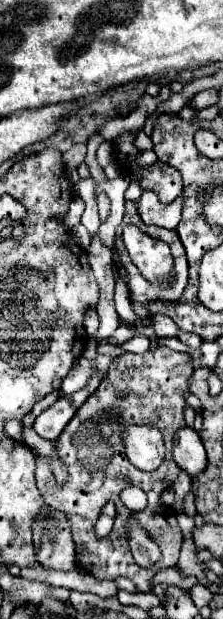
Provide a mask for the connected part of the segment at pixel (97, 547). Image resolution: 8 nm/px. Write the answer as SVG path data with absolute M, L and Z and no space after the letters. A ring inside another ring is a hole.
M160 345L156 353L152 351L124 353L120 361L116 361L116 365L112 365L112 369L106 373L106 379L100 383L96 393L92 393L92 397L88 397L88 401L76 411L76 415L72 417L72 421L66 425L64 433L56 441L60 459L68 465L66 485L64 487L56 485L48 457L36 457L36 482L40 495L46 505L66 513L76 543L76 563L82 571L94 575L96 579L114 581L116 577L128 577L130 581L134 581L138 591L148 593L152 589L150 581L154 573L162 567L176 567L178 563L182 533L176 525L174 511L170 513L166 507L160 505L160 495L162 491L170 489L176 477L180 475L180 467L172 459L172 441L176 431L186 425L184 409L188 407L186 393L188 393L188 379L192 377L192 373L194 373L194 365L190 355L172 351L166 345ZM132 425L156 425L164 433L166 457L162 465L152 473L144 473L136 469L126 457L122 433ZM126 485L136 485L144 489L144 493L148 495L148 505L144 511L132 513L130 509L126 509L126 505L120 499L120 493ZM108 501L116 503L116 518L110 537L98 539L94 527L102 507ZM130 515L136 517L142 527L150 529L152 539L162 547L162 559L148 569L136 565L134 557L130 555L130 547L124 535L124 521Z

